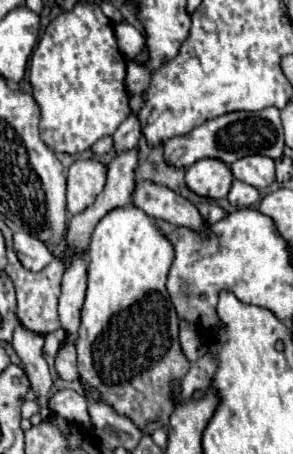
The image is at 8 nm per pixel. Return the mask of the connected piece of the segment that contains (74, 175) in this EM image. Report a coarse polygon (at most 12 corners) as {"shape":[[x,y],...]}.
{"shape":[[75,160],[67,174],[67,210],[79,214],[105,186],[107,168]]}

